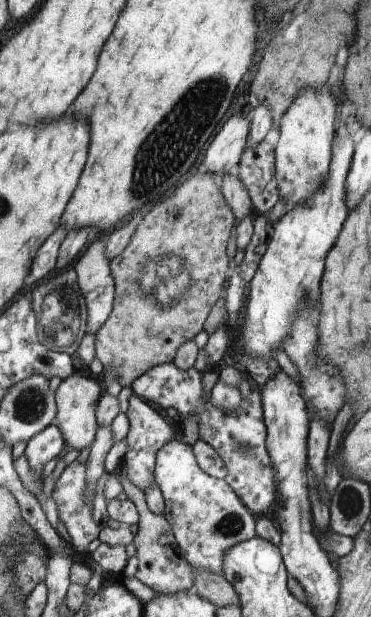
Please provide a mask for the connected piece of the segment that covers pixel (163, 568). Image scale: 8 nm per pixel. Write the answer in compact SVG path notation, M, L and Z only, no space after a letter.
M124 459L120 460L112 473L117 482L122 486L122 492L126 494L126 498L132 500L132 502L136 504L141 514L138 531L135 534L134 540L137 546L136 556L139 560L136 576L146 586L153 588L157 593L175 593L178 591L194 590L195 578L192 566L186 560L178 544L171 522L165 515L157 515L150 510L150 507L147 505L145 490L138 488L138 486L130 482L127 478Z

